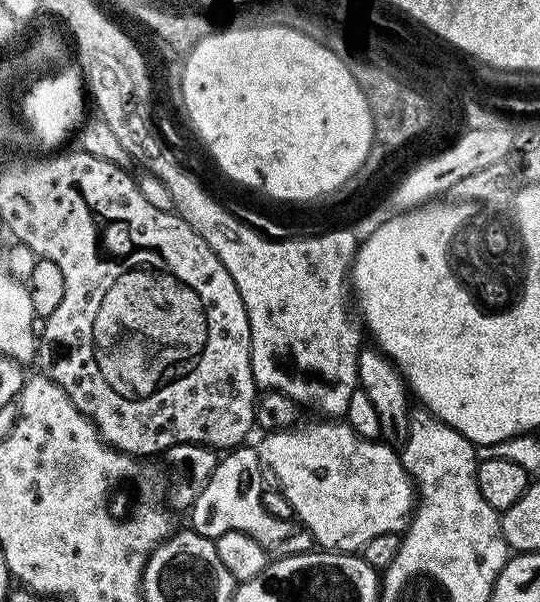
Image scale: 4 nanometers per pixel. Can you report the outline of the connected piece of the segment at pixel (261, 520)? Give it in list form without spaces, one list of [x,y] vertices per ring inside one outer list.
[[[247,444],[234,447],[228,451],[219,461],[217,468],[214,469],[213,476],[210,477],[208,484],[198,494],[197,500],[191,506],[189,517],[191,517],[192,533],[212,540],[221,537],[225,532],[241,531],[252,536],[262,546],[273,548],[275,544],[283,541],[289,534],[288,524],[273,516],[265,508],[263,502],[263,465],[259,459],[259,452],[256,447],[247,447]]]

